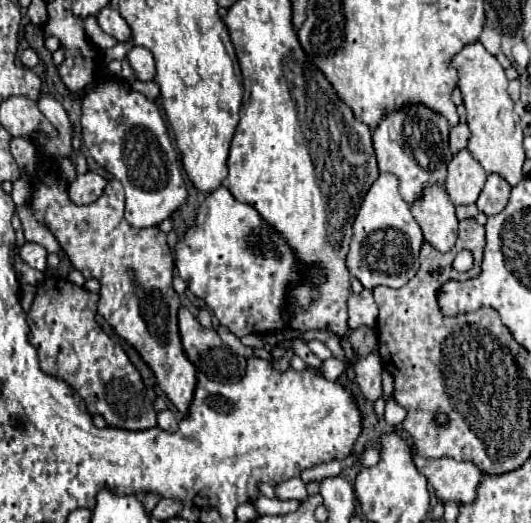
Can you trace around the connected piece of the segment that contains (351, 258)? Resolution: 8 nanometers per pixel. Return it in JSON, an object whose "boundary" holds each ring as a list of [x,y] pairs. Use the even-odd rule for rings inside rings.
{"boundary":[[[380,173],[380,177],[368,189],[354,221],[354,235],[346,257],[350,275],[354,275],[366,289],[374,289],[376,285],[402,287],[420,267],[418,253],[422,243],[424,235],[410,213],[410,205],[398,193],[396,175]]]}

